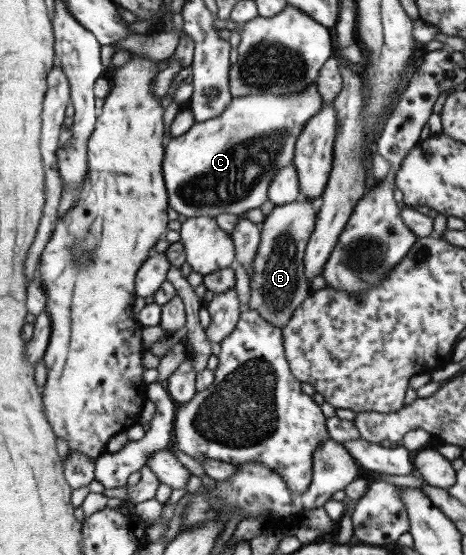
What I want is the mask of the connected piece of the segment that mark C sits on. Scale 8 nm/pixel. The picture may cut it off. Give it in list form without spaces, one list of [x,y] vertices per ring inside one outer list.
[[[316,81],[296,94],[255,94],[236,97],[216,117],[195,125],[179,137],[167,141],[162,170],[166,185],[169,209],[191,217],[213,217],[217,215],[240,215],[261,208],[268,201],[268,187],[278,169],[294,161],[296,141],[305,124],[322,108],[323,96]]]

